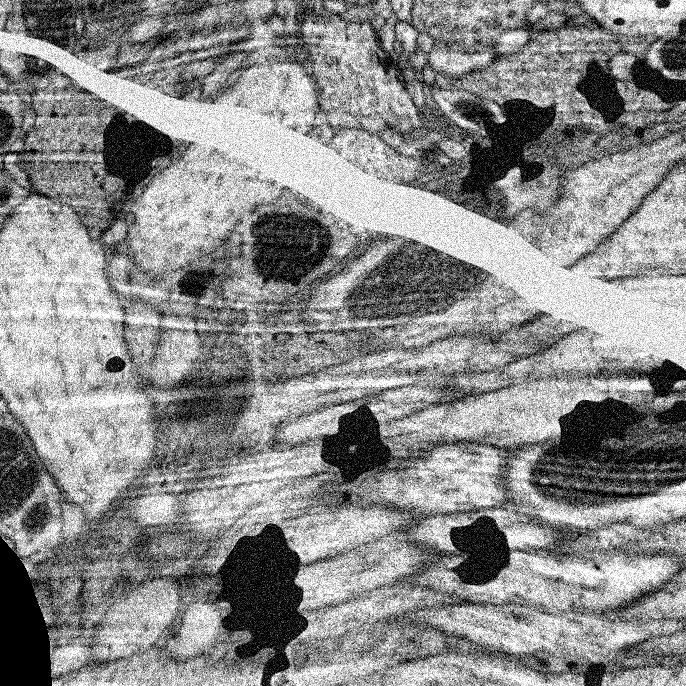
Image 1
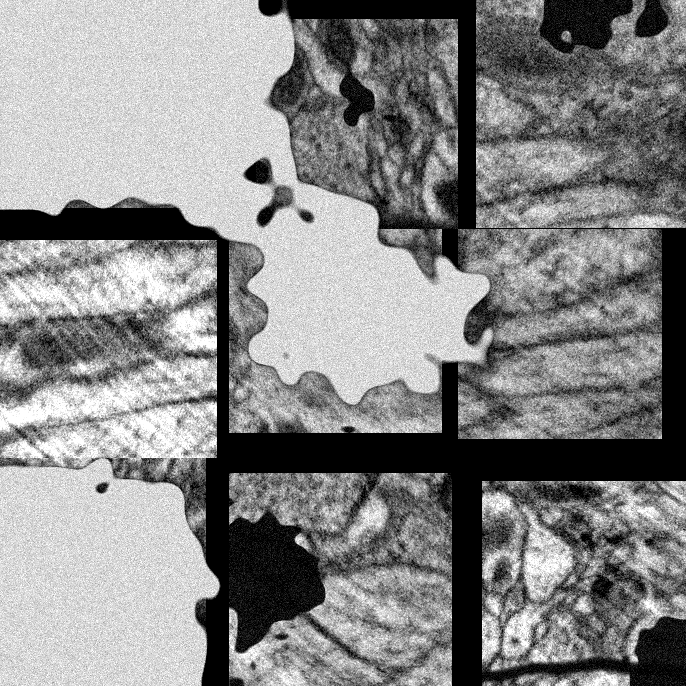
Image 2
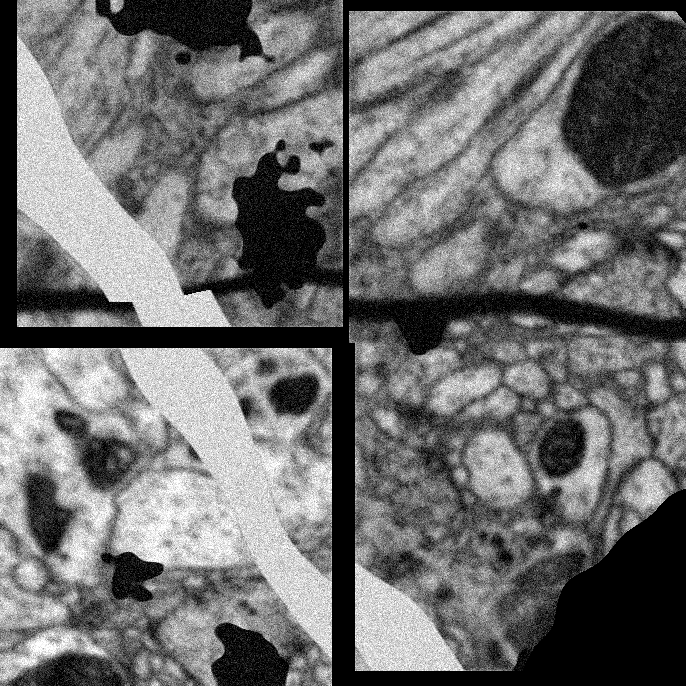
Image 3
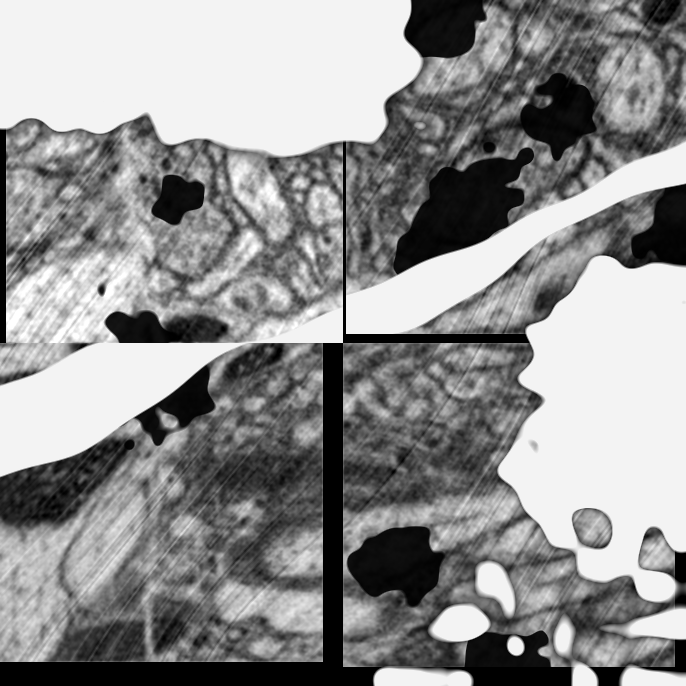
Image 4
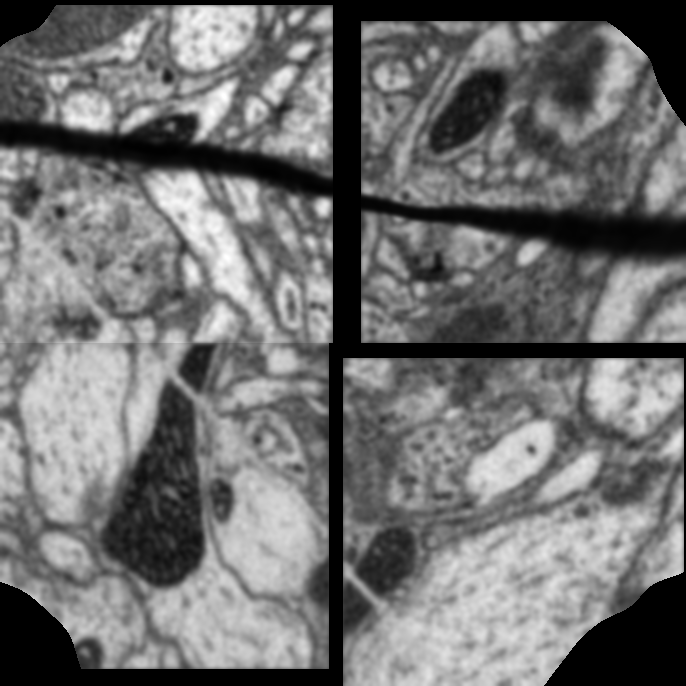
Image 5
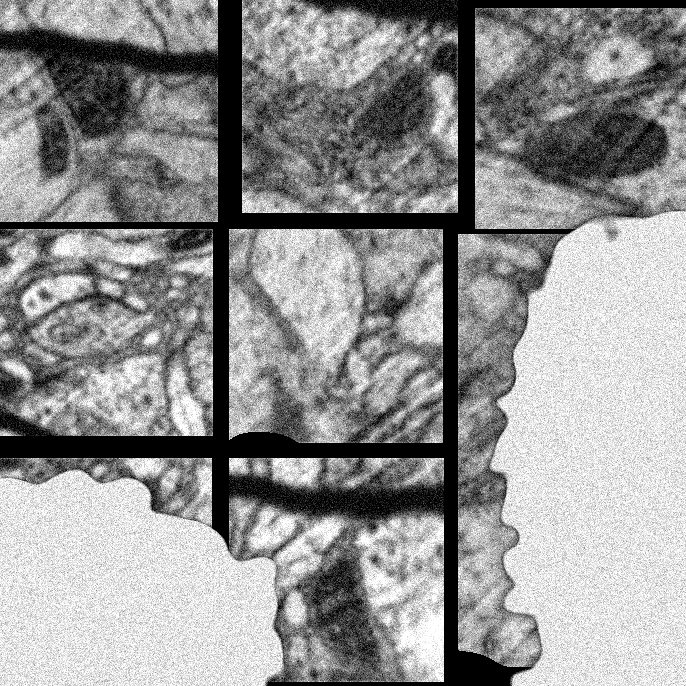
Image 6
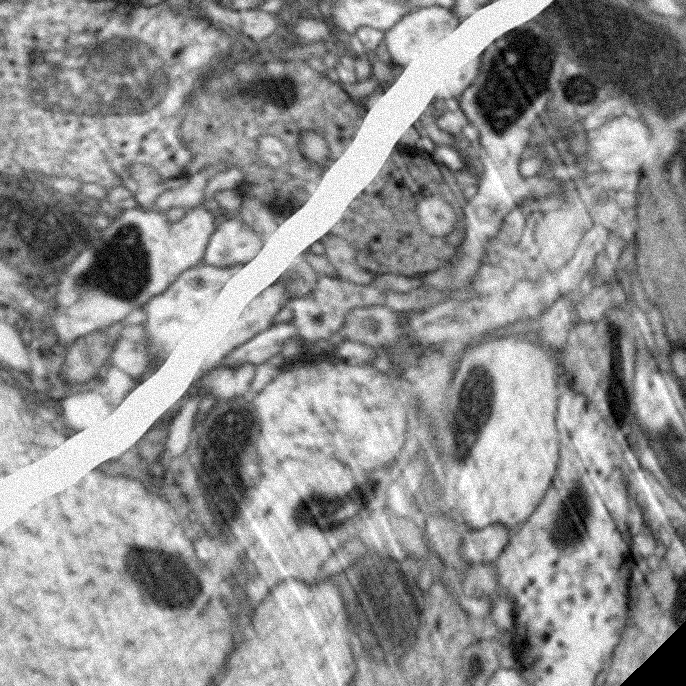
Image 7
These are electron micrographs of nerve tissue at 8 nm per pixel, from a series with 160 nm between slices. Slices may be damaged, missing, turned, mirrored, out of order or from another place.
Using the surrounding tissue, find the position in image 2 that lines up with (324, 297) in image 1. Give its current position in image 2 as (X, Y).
(633, 43)

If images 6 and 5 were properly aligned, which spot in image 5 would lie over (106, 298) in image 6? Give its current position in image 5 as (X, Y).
(290, 97)

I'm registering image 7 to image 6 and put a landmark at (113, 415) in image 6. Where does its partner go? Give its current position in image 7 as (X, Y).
(175, 75)

